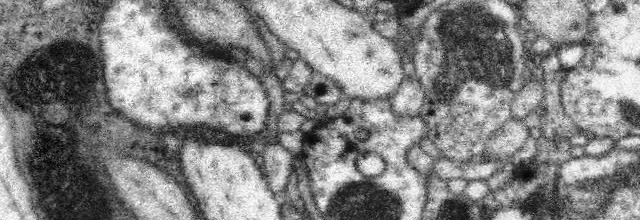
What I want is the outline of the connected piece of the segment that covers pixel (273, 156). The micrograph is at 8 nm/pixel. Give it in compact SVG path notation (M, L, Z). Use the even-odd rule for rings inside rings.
M267 144L264 153L264 176L272 194L280 199L286 190L290 173L294 172L295 157L280 144Z

